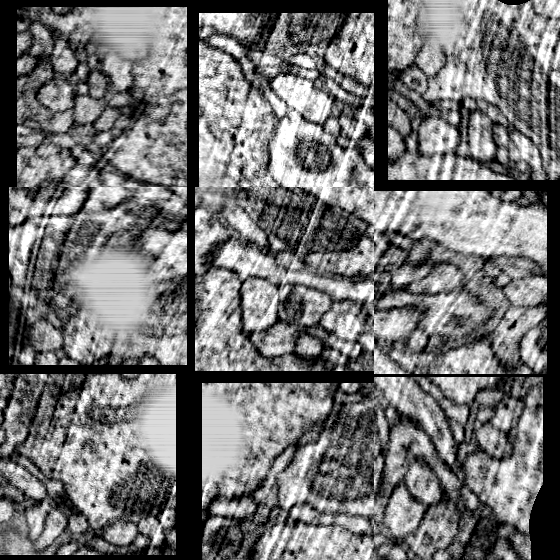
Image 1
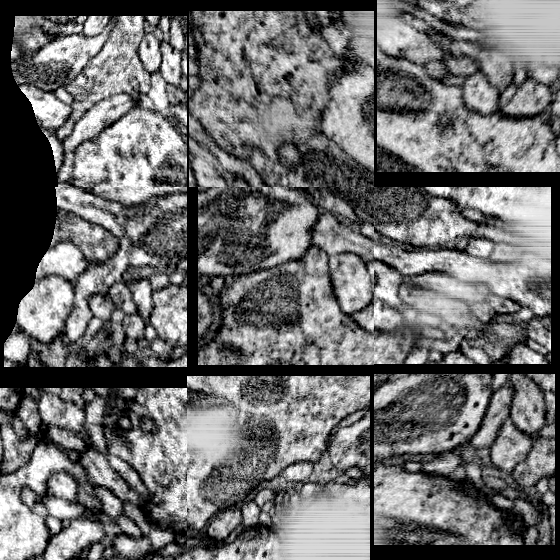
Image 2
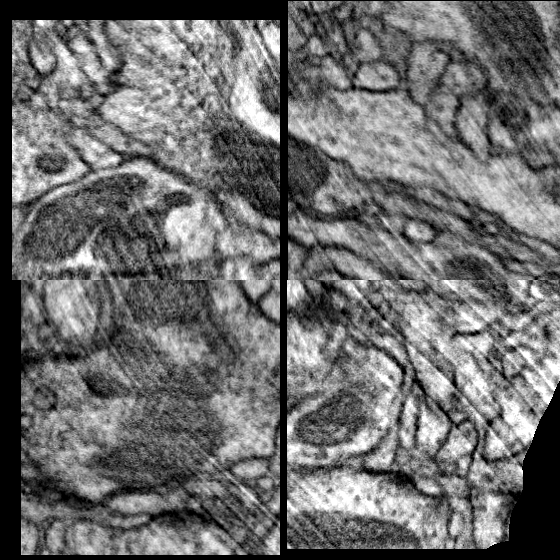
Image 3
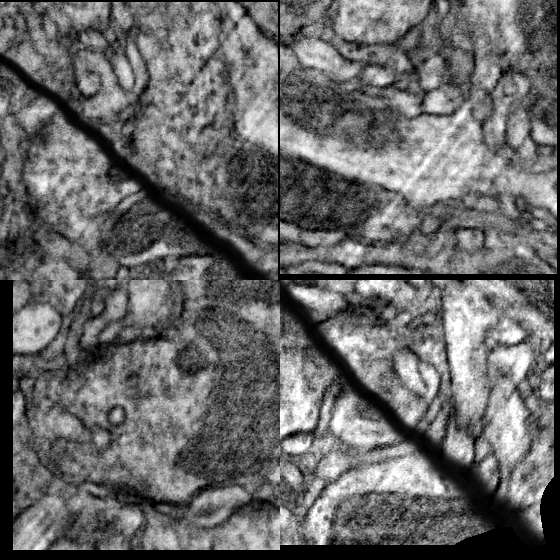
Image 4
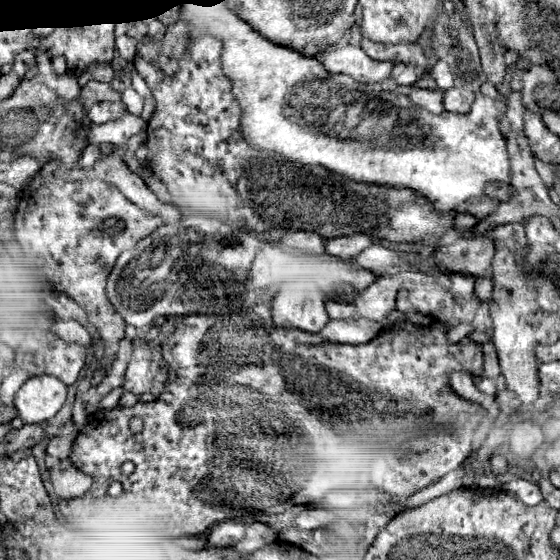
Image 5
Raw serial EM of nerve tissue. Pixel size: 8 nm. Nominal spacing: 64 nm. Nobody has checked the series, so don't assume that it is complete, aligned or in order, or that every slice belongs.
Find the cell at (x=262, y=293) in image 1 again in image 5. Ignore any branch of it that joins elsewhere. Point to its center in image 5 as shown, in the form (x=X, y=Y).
(x=300, y=305)

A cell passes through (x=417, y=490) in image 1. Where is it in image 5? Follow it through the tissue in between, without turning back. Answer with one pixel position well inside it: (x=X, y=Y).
(x=520, y=326)

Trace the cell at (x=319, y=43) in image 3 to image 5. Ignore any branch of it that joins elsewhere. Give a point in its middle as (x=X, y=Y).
(x=405, y=74)

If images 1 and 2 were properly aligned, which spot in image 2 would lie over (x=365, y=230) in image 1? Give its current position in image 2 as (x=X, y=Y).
(x=427, y=199)

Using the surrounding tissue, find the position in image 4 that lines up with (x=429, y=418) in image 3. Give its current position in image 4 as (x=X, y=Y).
(x=455, y=446)

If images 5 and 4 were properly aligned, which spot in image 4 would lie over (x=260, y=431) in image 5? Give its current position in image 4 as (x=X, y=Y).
(x=256, y=378)

